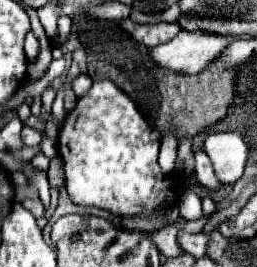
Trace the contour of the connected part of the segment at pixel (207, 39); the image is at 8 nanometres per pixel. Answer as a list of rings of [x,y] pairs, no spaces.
[[[181,30],[175,38],[149,50],[157,66],[177,74],[199,74],[209,62],[233,40],[217,38],[213,34]]]

